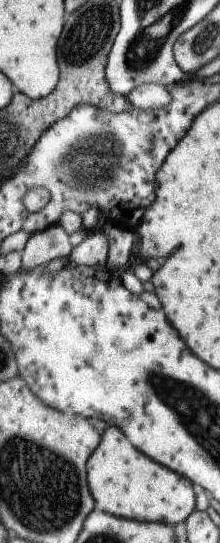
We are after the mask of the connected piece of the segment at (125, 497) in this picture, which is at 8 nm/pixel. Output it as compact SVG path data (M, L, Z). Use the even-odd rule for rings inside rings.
M115 426L105 430L101 446L87 462L87 474L96 508L111 515L140 521L166 522L176 526L189 519L196 510L193 482L139 452L131 440Z

